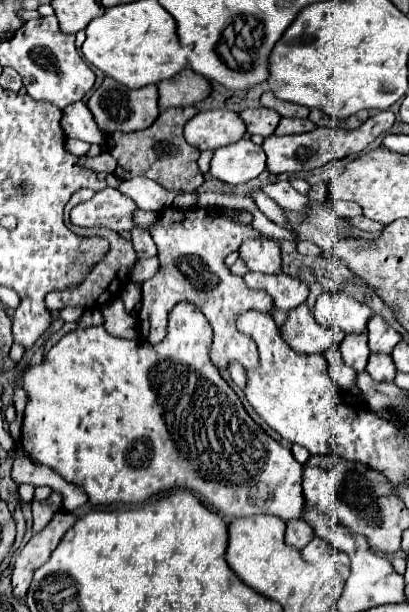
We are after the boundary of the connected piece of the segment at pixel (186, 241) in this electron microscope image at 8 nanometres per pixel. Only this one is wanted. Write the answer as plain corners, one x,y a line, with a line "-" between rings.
168,207
158,213
158,221
150,229
150,235
158,245
160,273
142,285
144,307
138,313
142,337
150,343
160,341
164,337
170,309
178,301
192,301
202,309
214,329
214,343
210,349
212,363
218,369
226,369
230,361
236,361
244,369
256,369
260,365
258,347
254,339
238,331
236,317
246,311
270,313
274,303
264,291
248,289
244,279
230,271
230,267
224,263
224,257
236,251
246,239
256,239
260,233
252,229
252,225
238,223
236,219
210,209

